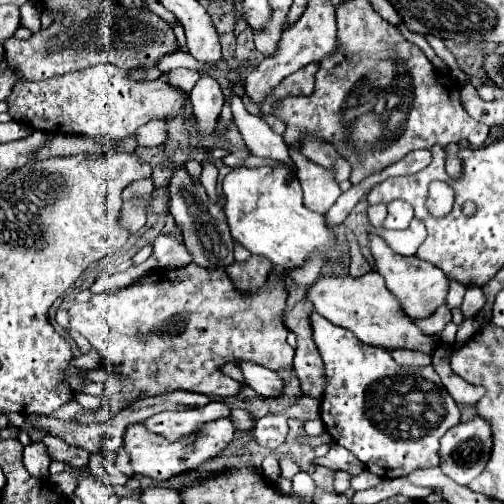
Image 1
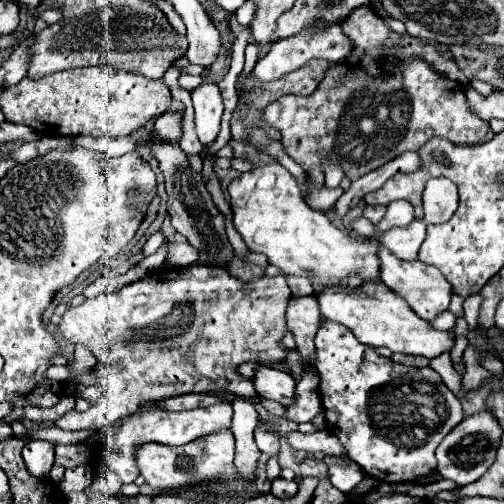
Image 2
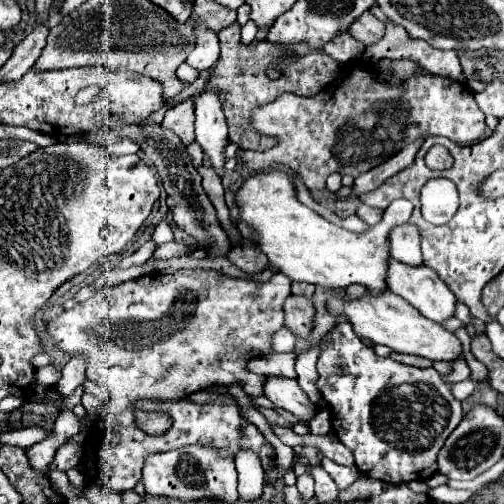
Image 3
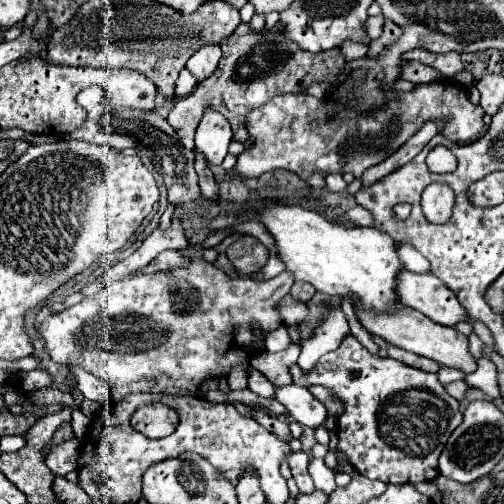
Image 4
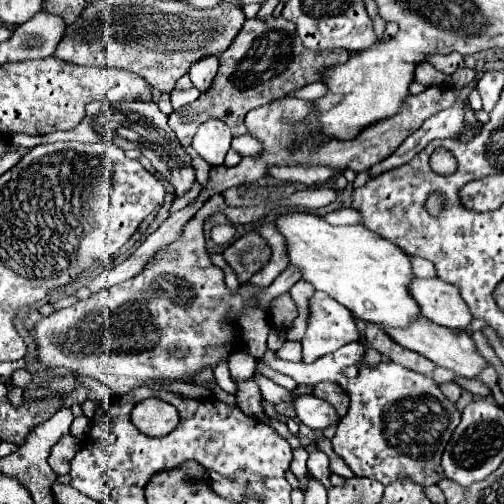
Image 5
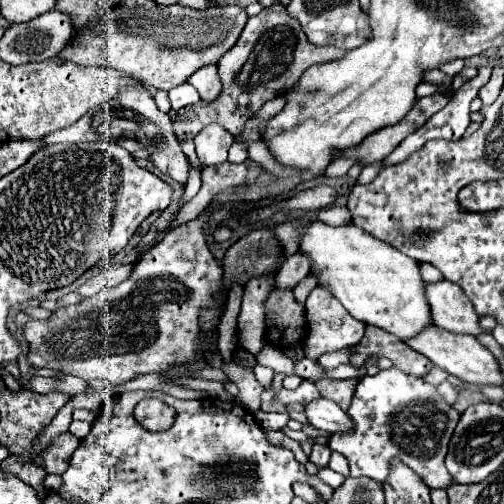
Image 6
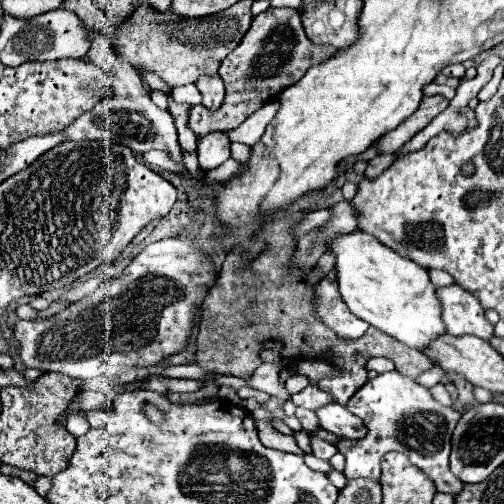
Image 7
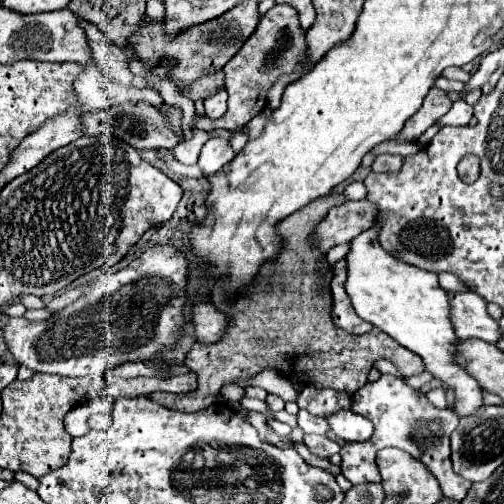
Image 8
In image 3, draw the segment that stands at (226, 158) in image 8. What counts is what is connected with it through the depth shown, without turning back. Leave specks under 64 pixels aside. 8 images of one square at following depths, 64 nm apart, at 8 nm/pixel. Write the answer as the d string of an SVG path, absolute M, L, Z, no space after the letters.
M204 92L196 98L196 142L208 154L215 169L224 166L228 126L216 92Z

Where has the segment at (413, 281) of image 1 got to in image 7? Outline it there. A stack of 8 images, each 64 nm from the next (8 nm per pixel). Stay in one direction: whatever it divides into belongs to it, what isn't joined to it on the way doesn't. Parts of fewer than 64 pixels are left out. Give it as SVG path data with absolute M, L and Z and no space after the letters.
M458 284L440 288L438 300L442 302L442 320L448 334L472 334L484 340L490 340L494 336L494 326L486 320L480 300L476 300L476 296L472 296Z

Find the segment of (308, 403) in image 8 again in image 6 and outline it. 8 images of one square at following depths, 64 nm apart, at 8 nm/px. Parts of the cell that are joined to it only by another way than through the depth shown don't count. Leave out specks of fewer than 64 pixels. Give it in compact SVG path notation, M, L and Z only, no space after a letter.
M308 380L302 382L302 386L296 388L296 390L286 390L286 388L282 388L280 394L278 394L278 400L284 402L284 404L310 404L312 400L318 400L318 398L322 398L320 392L318 392L316 386L314 386L312 382L308 382Z

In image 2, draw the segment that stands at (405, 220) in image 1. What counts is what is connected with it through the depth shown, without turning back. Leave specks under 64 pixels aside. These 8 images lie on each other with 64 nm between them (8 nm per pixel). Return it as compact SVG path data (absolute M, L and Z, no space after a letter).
M268 164L254 168L250 172L244 172L240 178L236 178L230 186L230 204L234 212L234 226L242 234L248 250L266 254L270 264L280 268L288 276L306 276L306 278L326 278L330 282L340 282L342 278L350 278L358 274L364 282L370 280L380 280L380 258L378 258L378 234L394 228L394 226L408 226L414 220L414 208L408 204L408 200L396 200L388 204L386 216L376 224L376 234L366 238L366 236L356 236L348 234L342 228L336 228L330 218L324 212L312 210L300 196L300 188L294 180L294 176L280 164Z

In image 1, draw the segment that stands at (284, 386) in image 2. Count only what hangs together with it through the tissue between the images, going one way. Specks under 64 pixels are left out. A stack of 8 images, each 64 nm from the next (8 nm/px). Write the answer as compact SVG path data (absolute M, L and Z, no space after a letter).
M238 362L244 374L244 382L254 388L264 398L276 398L284 392L284 378L278 372L272 372L254 362Z

